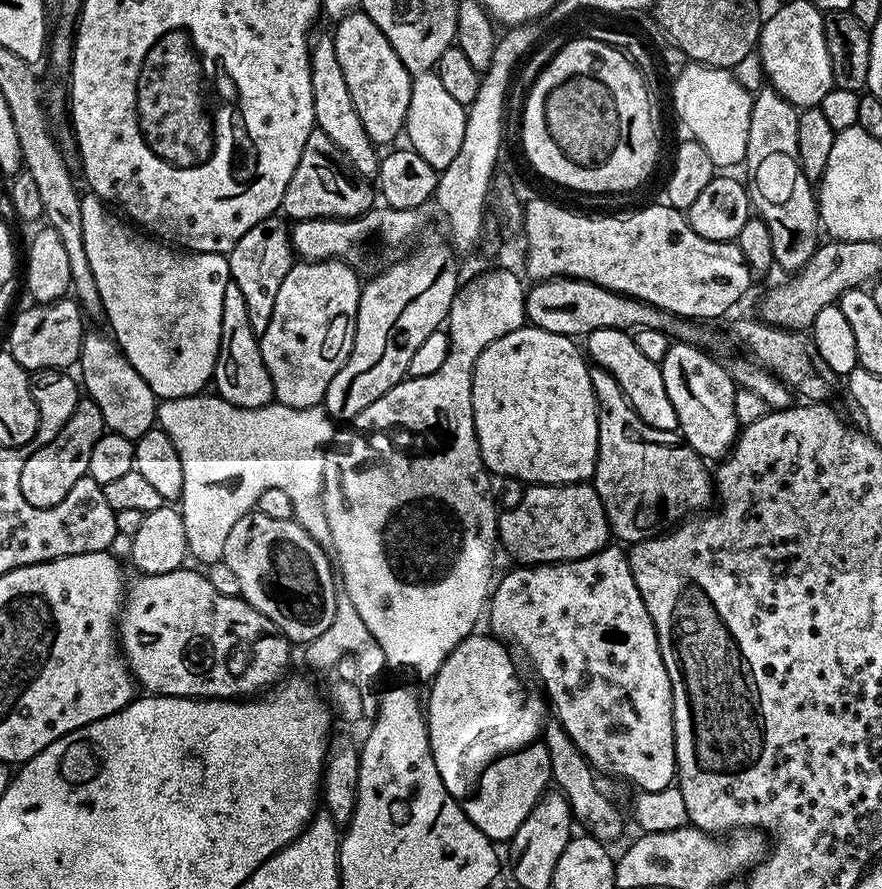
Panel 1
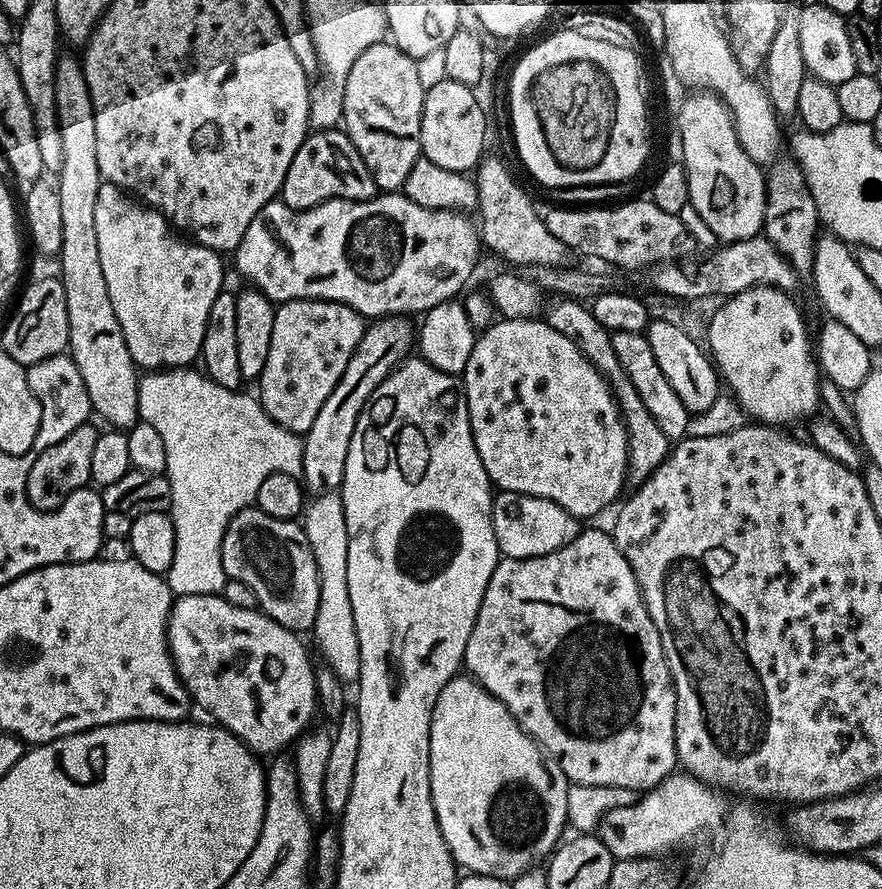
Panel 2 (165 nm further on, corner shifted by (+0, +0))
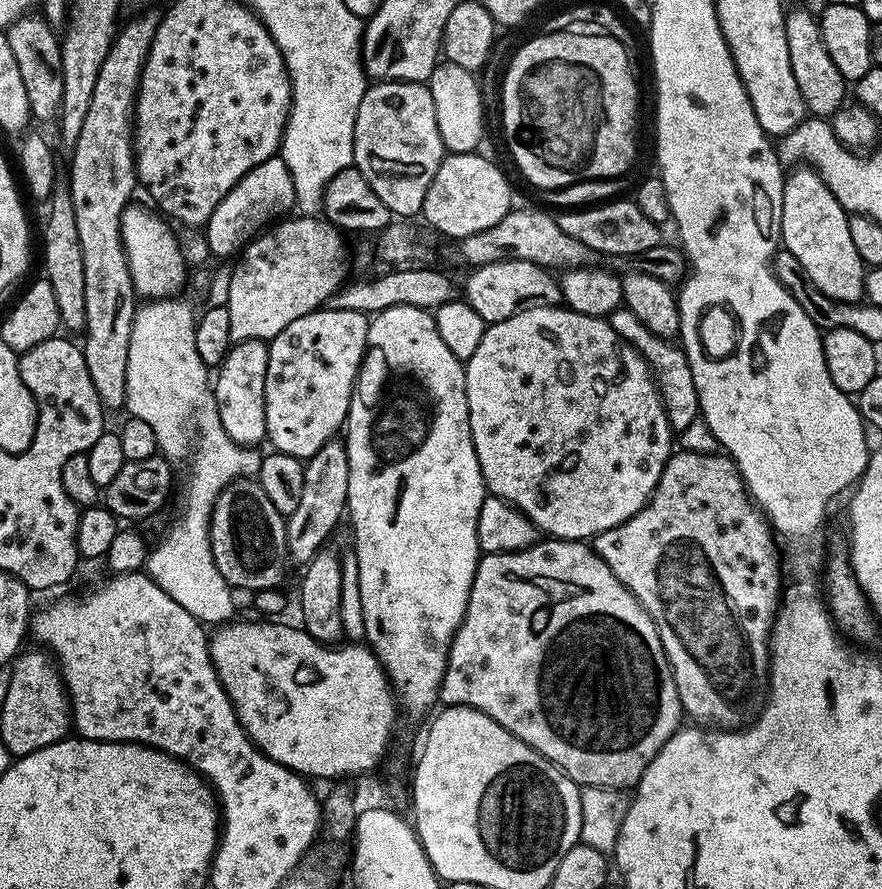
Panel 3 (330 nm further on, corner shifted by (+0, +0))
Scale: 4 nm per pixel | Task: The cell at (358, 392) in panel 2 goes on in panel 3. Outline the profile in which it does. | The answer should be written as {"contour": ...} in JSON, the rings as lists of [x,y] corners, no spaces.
{"contour":[[[340,438],[328,440],[326,446],[322,446],[318,454],[311,456],[303,467],[302,496],[298,501],[298,508],[286,520],[288,555],[291,563],[297,566],[310,563],[317,552],[327,545],[324,543],[335,530],[336,523],[345,519],[350,486],[350,462],[345,441]]]}

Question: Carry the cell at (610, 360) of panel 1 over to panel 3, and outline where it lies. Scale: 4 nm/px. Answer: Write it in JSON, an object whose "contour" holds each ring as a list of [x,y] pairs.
{"contour":[[[623,306],[616,309],[611,316],[607,317],[607,322],[612,329],[622,337],[642,358],[652,367],[652,376],[656,379],[656,386],[660,390],[660,399],[664,402],[666,418],[670,422],[673,433],[678,434],[690,426],[700,416],[700,403],[698,402],[698,390],[694,386],[694,374],[690,370],[688,355],[684,352],[679,343],[671,339],[654,334],[650,326],[645,326],[634,314]]]}

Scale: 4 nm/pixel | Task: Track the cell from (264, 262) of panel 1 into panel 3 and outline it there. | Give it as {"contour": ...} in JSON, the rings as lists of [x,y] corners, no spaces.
{"contour":[[[237,340],[228,349],[224,361],[214,372],[214,395],[222,430],[235,444],[247,448],[265,443],[266,430],[266,366],[268,344],[263,340]]]}

